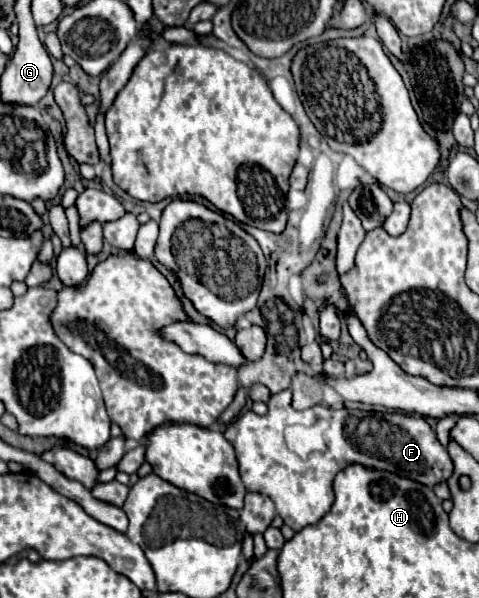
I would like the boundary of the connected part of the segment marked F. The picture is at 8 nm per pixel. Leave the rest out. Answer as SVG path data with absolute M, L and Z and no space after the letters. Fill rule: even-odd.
M290 388L274 394L270 398L268 414L258 416L254 412L246 412L238 416L232 424L228 424L224 438L234 446L246 490L268 496L276 504L276 512L282 516L284 524L294 532L300 532L302 528L324 518L334 504L334 476L350 464L400 474L430 488L446 482L454 472L448 450L438 442L434 428L430 428L422 416L408 416L400 412L364 412L350 408L332 410L322 406L296 412L290 402ZM318 420L330 422L326 432L328 448L326 452L312 452L306 460L302 460L298 454L288 450L284 428L290 424L310 426ZM352 440L356 440L356 444Z

